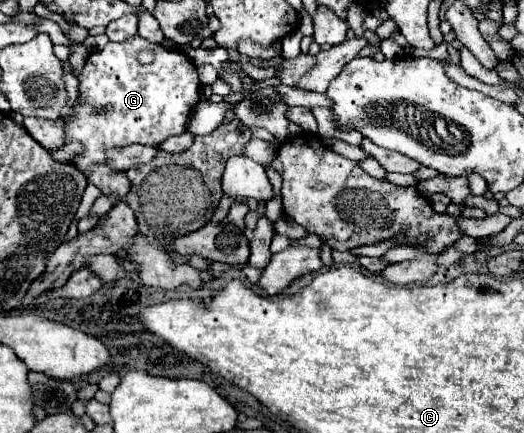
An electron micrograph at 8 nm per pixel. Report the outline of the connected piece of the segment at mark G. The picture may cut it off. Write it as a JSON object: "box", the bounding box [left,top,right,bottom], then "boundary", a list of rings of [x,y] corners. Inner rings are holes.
{"box":[65,35,201,175],"boundary":[[[135,35],[121,43],[107,43],[101,51],[95,51],[87,57],[83,71],[77,75],[79,79],[79,103],[73,107],[73,115],[65,117],[65,143],[79,141],[83,151],[75,155],[75,167],[87,175],[87,171],[95,165],[107,165],[105,151],[113,147],[125,147],[131,143],[141,145],[161,145],[173,135],[181,135],[187,131],[187,119],[191,109],[197,105],[201,97],[201,83],[197,77],[195,65],[185,57],[185,53],[167,49],[157,43],[149,43],[147,39]],[[143,49],[151,49],[153,63],[139,63],[137,55]]]}

